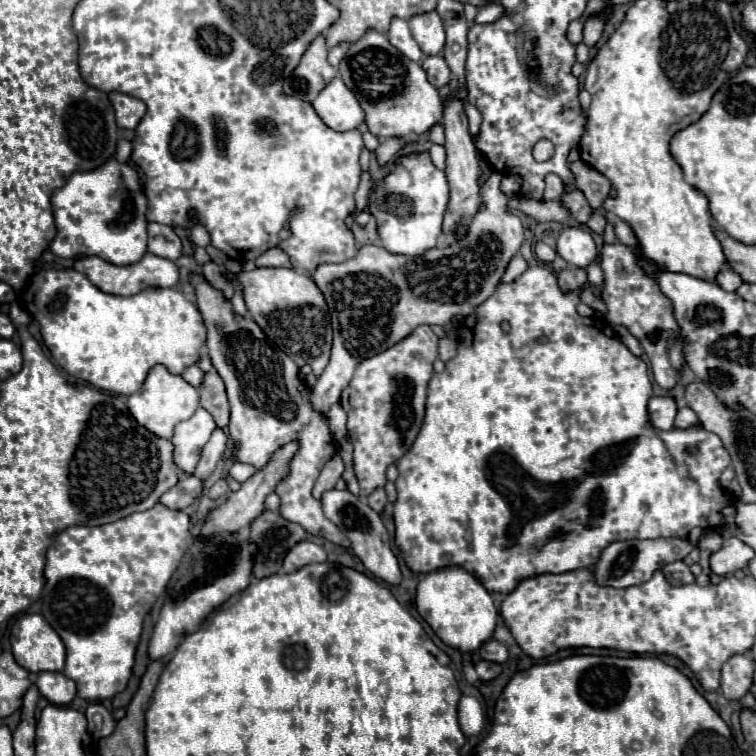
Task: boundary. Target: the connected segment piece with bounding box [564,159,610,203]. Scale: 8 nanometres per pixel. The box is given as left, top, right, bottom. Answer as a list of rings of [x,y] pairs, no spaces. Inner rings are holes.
[[[582,159],[574,161],[570,165],[570,171],[574,175],[574,183],[566,185],[564,191],[582,191],[584,197],[588,199],[588,203],[604,203],[604,199],[608,197],[610,191],[610,183],[608,179],[604,179],[604,175],[600,175],[594,167],[588,167]]]

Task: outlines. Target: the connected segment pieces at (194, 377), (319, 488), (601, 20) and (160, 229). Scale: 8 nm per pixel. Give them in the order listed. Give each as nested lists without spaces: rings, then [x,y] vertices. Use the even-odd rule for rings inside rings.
[[[192,365],[192,367],[188,367],[188,369],[182,373],[182,379],[184,379],[186,383],[190,383],[192,387],[200,389],[200,383],[204,381],[204,373],[200,371],[198,365]]]
[[[336,455],[336,457],[322,469],[322,473],[320,473],[320,477],[318,477],[316,485],[314,485],[314,493],[320,497],[320,493],[330,491],[330,489],[336,485],[336,481],[340,479],[342,473],[344,473],[344,463],[342,463],[340,455]]]
[[[590,15],[586,19],[586,25],[584,25],[584,45],[586,47],[594,47],[596,41],[602,37],[602,29],[606,25],[610,15]]]
[[[148,223],[148,251],[176,261],[182,255],[182,241],[172,227],[162,223]]]

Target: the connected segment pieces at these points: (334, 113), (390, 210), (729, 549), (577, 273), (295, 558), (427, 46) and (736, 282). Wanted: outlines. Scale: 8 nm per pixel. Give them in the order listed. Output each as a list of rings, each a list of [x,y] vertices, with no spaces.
[[[334,77],[312,101],[320,119],[334,131],[352,131],[364,121],[364,111],[340,77]]]
[[[430,155],[402,157],[396,169],[386,175],[370,195],[370,213],[376,217],[382,247],[394,255],[424,255],[436,247],[442,233],[442,219],[448,205],[448,181],[444,171],[436,169]]]
[[[732,537],[726,539],[722,547],[710,555],[710,571],[716,573],[718,577],[724,577],[738,569],[744,569],[752,557],[754,551],[748,545],[744,545],[740,539]]]
[[[564,269],[558,273],[558,283],[562,291],[578,291],[586,285],[586,269]]]
[[[300,541],[296,547],[292,547],[284,559],[284,573],[292,573],[308,563],[324,563],[326,561],[326,551],[312,543],[312,541]]]
[[[436,11],[414,15],[410,31],[424,55],[440,55],[444,49],[444,27]]]
[[[724,269],[724,271],[718,275],[716,283],[718,283],[724,291],[736,291],[736,289],[742,285],[742,279],[740,279],[740,275],[736,275],[736,271]]]

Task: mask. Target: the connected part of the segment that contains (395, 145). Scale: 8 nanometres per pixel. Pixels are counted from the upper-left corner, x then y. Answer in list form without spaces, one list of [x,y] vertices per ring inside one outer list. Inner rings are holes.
[[[390,137],[390,139],[384,139],[378,149],[376,149],[376,159],[380,165],[388,165],[390,161],[394,161],[394,157],[398,157],[398,153],[404,149],[406,141],[400,139],[400,137]]]

